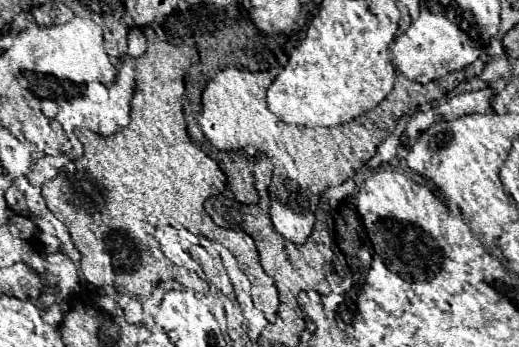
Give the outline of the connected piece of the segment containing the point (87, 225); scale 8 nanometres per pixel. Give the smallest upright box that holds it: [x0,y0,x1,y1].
[42,28,278,314]

